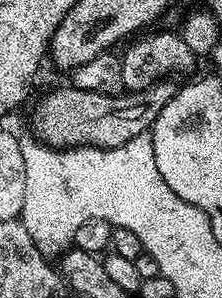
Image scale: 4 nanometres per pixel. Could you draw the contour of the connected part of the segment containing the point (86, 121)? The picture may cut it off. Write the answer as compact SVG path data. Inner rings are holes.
M170 81L153 83L143 91L126 91L116 95L105 95L73 85L58 87L51 95L46 96L38 107L38 120L34 127L37 138L48 147L65 149L84 147L87 144L95 147L122 147L132 137L147 134L153 128L160 109L172 101L175 84Z

